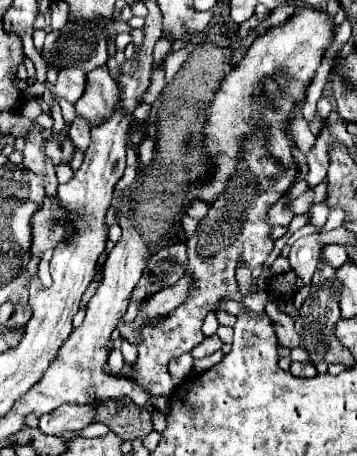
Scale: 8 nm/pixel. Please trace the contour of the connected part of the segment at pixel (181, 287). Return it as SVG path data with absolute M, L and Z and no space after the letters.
M182 276L182 280L178 280L176 284L162 288L154 296L150 296L142 304L142 308L146 308L148 316L166 316L166 312L172 312L174 308L178 308L178 304L182 304L182 300L186 300L186 292L190 292L188 284L190 282Z

